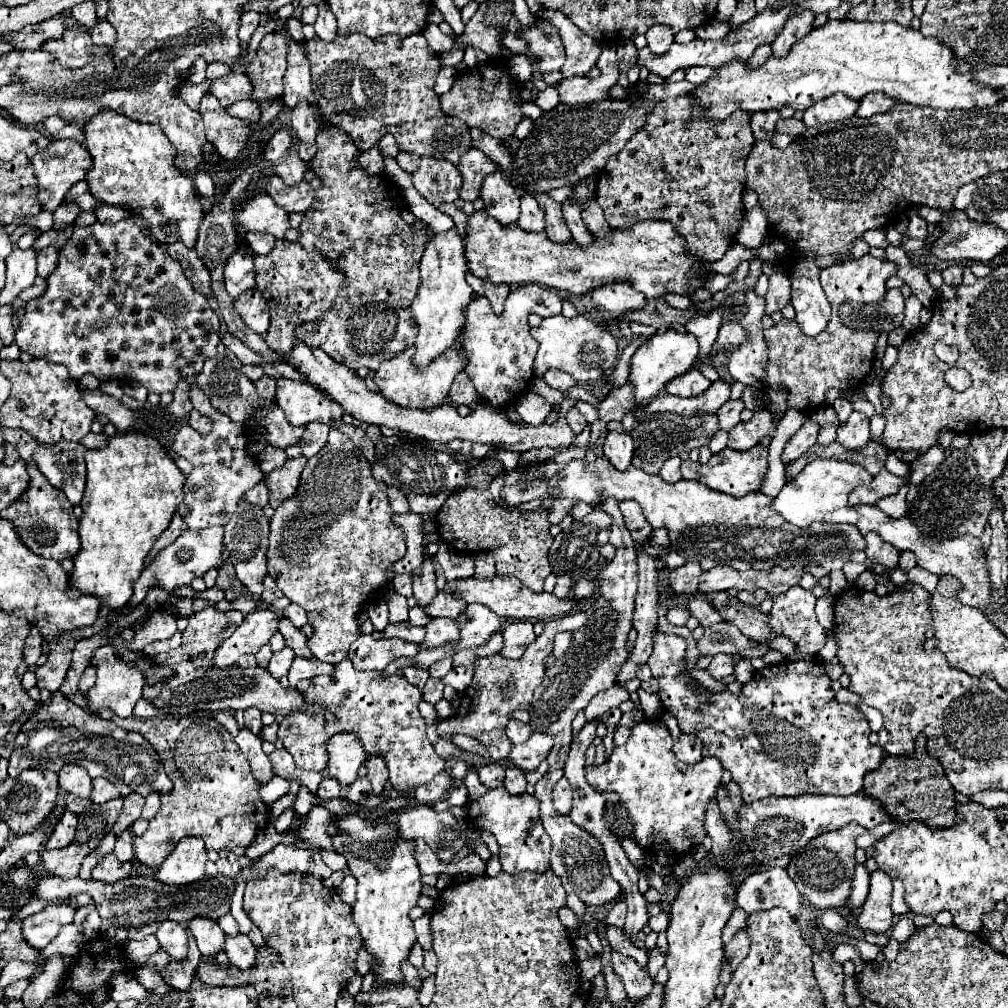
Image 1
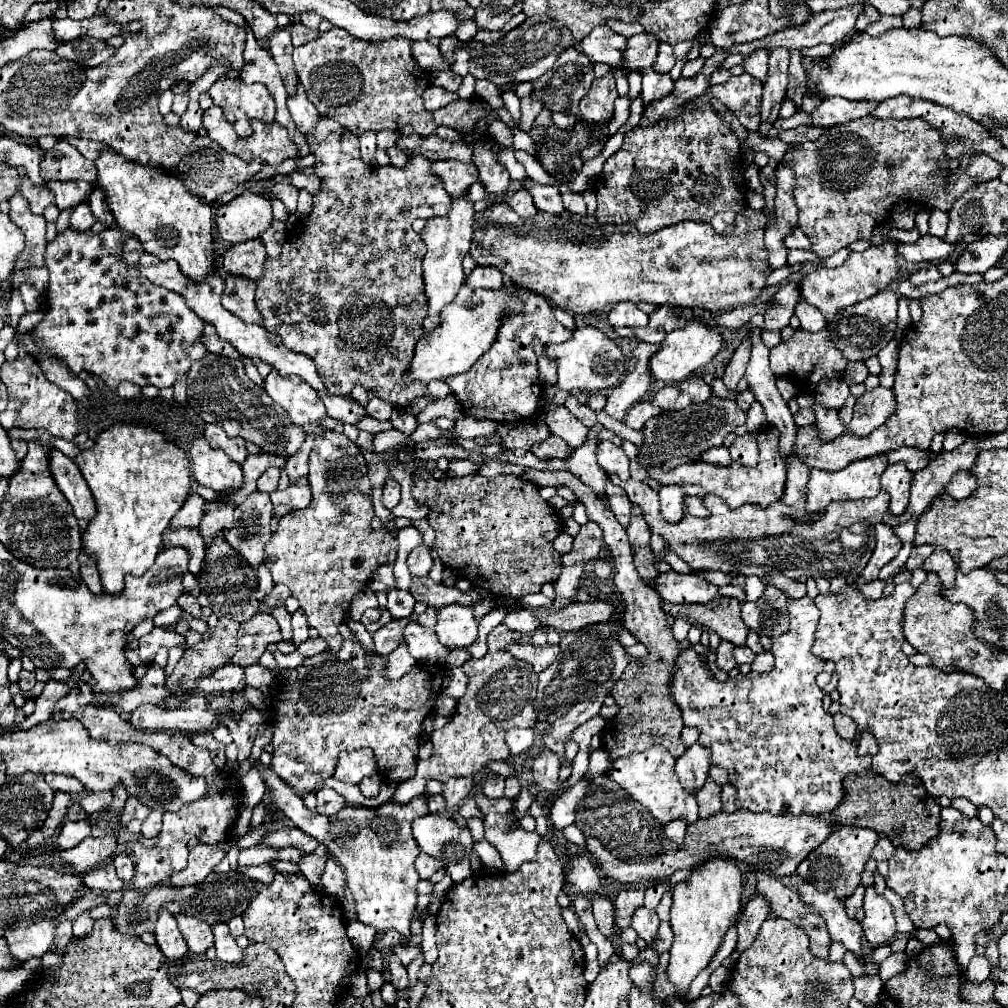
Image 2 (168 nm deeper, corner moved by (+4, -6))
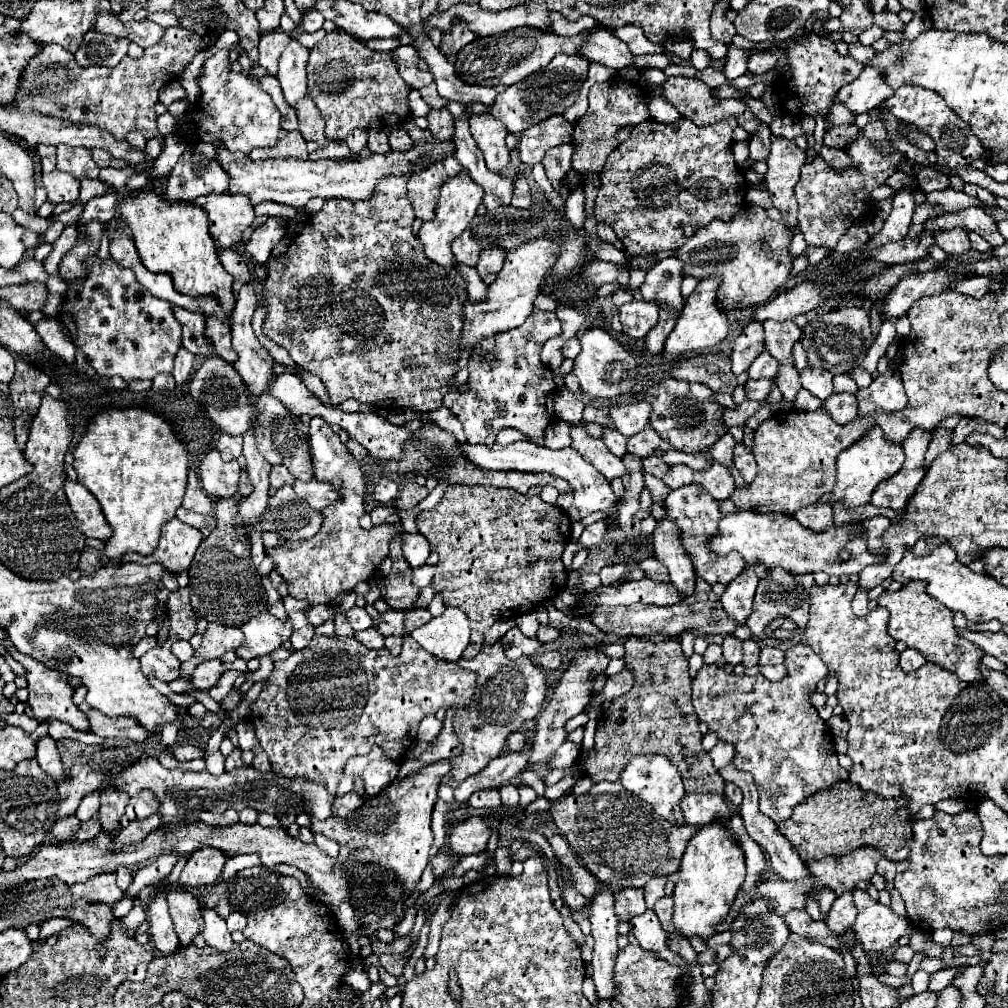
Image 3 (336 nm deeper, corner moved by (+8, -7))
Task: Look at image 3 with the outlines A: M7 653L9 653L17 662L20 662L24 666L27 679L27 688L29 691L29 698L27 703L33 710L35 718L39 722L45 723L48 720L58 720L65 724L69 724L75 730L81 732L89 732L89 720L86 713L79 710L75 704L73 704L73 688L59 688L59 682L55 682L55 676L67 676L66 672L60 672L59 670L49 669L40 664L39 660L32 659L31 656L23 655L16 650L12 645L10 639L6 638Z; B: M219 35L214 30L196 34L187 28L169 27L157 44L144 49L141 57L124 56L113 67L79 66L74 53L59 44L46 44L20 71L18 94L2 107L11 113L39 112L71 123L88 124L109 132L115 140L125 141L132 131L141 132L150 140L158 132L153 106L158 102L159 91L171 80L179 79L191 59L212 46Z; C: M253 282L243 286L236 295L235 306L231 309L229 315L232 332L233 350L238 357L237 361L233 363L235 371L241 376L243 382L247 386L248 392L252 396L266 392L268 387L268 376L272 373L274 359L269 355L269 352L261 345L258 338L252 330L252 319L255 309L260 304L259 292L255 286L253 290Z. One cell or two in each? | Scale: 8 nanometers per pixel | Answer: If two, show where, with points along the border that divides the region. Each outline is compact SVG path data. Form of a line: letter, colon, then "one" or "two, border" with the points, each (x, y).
A: one
B: one
C: one

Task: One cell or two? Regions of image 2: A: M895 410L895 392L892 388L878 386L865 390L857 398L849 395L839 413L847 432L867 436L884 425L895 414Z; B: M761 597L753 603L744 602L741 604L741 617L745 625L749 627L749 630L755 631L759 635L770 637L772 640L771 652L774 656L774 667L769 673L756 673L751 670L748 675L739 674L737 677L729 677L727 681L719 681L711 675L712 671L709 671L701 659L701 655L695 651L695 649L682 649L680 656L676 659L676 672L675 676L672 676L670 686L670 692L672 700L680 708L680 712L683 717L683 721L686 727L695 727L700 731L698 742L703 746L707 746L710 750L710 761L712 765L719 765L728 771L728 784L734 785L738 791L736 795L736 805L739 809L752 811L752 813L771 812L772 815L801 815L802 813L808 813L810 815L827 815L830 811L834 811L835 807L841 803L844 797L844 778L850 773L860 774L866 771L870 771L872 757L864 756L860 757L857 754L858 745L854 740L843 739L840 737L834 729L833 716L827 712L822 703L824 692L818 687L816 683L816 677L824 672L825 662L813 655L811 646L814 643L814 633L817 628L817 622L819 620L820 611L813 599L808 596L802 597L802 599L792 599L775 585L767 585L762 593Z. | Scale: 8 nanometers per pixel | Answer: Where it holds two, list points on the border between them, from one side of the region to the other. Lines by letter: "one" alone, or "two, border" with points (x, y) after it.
A: two, border (857, 398), (854, 403), (852, 417), (846, 427)
B: two, border (788, 598), (787, 630), (771, 639)

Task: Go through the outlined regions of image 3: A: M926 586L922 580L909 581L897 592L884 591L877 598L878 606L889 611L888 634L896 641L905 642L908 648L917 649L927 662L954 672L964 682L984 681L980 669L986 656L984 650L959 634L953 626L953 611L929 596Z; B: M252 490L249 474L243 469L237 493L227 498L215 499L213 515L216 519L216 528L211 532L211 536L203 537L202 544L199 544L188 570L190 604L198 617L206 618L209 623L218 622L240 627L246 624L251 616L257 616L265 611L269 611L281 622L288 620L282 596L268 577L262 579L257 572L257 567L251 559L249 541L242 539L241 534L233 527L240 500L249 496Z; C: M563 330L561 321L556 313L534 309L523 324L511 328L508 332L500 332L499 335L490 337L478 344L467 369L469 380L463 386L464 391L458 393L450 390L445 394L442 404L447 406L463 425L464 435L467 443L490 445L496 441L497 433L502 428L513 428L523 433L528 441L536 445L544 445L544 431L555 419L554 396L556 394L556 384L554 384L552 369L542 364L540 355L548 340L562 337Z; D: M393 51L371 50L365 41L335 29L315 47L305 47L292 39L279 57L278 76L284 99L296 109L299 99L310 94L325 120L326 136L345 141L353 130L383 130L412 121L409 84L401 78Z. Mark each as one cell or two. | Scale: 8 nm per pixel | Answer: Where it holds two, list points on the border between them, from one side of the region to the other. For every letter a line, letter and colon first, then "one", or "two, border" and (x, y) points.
A: one
B: two, border (262, 579), (261, 582), (265, 590), (264, 602), (268, 610)
C: one
D: two, border (310, 48), (305, 67), (308, 93)

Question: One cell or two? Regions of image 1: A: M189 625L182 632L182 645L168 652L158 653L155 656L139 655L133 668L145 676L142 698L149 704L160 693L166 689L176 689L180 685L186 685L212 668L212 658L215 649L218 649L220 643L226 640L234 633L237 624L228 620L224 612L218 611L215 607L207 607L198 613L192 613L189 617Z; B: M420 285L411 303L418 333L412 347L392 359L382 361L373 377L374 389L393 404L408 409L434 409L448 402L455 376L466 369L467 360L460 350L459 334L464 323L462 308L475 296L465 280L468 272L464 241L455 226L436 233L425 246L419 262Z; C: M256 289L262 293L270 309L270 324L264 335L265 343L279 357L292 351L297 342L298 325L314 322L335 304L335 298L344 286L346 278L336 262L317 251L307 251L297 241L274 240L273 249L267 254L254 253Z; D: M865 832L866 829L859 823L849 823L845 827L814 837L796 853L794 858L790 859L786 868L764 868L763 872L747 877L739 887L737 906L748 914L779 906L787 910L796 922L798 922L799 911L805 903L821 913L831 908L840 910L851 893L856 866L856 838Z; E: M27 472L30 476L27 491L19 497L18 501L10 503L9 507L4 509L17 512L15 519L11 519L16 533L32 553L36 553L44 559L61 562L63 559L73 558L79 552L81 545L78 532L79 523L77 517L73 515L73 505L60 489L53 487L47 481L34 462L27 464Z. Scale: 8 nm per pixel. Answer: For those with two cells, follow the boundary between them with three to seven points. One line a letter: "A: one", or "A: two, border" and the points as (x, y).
A: one
B: two, border (458, 339), (422, 369), (418, 369), (410, 360), (413, 354), (413, 347)
C: one
D: two, border (786, 868), (786, 872), (794, 882), (797, 892), (805, 902)
E: one

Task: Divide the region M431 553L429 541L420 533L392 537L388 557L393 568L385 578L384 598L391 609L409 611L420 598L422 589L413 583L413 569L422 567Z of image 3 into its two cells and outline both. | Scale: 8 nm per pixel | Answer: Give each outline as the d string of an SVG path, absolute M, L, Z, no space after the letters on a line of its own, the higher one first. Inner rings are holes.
M402 533L394 535L390 542L392 570L385 578L386 595L384 601L391 609L409 611L420 598L422 589L413 583L413 569L402 554Z
M402 533L402 554L411 569L422 567L431 554L430 544L420 533Z

